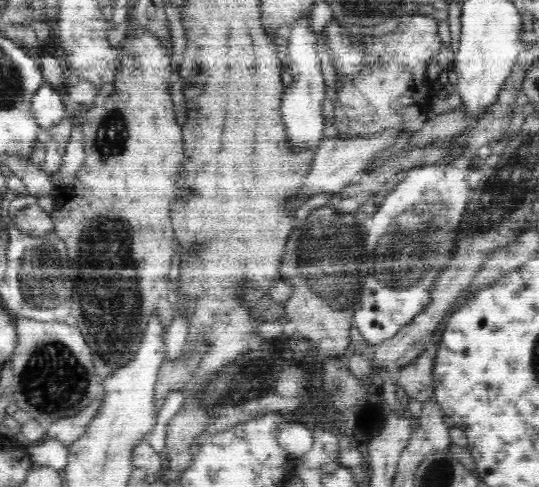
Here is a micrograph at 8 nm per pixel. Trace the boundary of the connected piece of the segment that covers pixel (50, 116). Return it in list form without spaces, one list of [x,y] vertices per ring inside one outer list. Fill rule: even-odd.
[[[43,83],[37,88],[37,92],[33,94],[30,108],[33,109],[33,116],[43,130],[57,126],[63,118],[71,116],[61,101],[61,92],[48,83]]]

